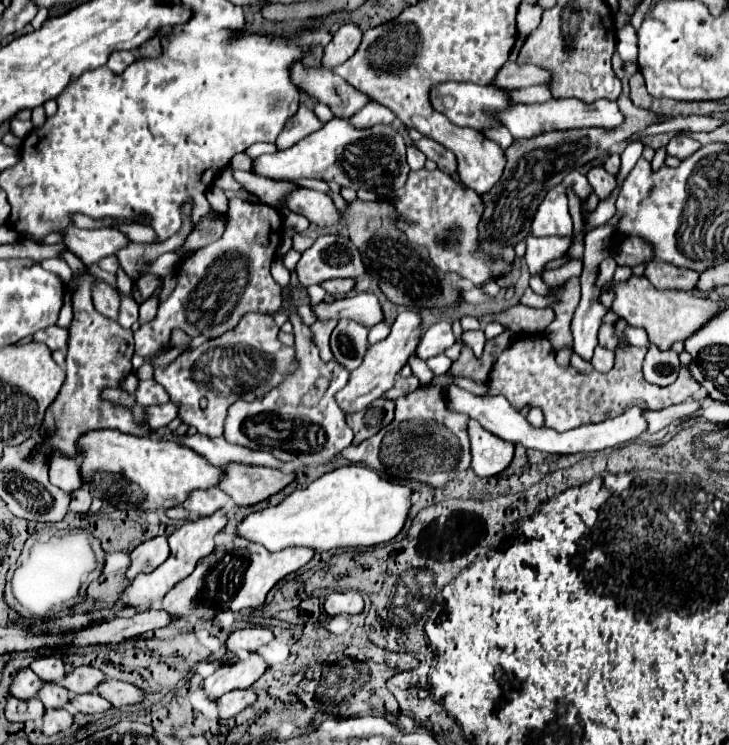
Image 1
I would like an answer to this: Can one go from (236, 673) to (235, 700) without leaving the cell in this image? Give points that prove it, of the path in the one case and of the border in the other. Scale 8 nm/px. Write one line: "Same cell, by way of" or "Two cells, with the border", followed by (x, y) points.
Two cells, with the border (216, 700), (218, 700), (222, 695), (229, 693), (230, 691), (252, 688)

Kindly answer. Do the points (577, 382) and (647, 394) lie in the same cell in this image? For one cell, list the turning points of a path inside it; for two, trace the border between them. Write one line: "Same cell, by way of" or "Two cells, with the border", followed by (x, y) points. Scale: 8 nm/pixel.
Same cell, by way of (611, 390)

